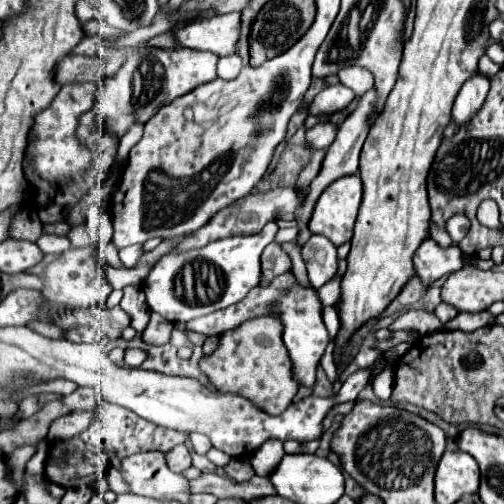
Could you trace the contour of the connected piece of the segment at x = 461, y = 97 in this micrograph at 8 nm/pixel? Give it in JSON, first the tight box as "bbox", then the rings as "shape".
{"bbox":[452,76,490,124],"shape":[[[472,76],[470,80],[466,80],[466,84],[462,86],[462,90],[456,96],[452,118],[458,124],[464,124],[466,120],[470,120],[470,116],[474,116],[474,112],[478,112],[478,106],[486,100],[488,88],[490,88],[490,80],[482,76]]]}

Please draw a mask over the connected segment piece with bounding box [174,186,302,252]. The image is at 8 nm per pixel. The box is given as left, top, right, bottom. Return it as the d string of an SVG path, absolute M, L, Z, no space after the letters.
M274 188L270 192L256 192L256 194L248 194L240 200L236 200L234 204L230 204L228 208L220 210L210 224L206 224L204 228L200 228L198 232L190 234L180 246L176 246L174 252L180 252L184 248L196 248L200 244L208 244L210 240L218 240L218 238L226 238L226 236L238 236L238 234L254 234L260 232L264 228L264 224L268 224L270 220L274 220L274 216L278 212L292 212L296 214L302 206L302 198L298 194L298 188Z

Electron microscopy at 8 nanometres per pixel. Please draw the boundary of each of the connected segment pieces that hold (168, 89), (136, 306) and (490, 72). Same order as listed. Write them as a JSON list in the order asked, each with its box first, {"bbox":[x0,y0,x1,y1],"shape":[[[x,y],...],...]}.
[{"bbox":[92,46,218,140],"shape":[[[140,46],[124,60],[124,64],[114,76],[98,82],[98,94],[92,108],[96,112],[98,130],[104,134],[112,134],[120,140],[130,126],[146,124],[162,106],[170,104],[178,96],[188,94],[196,86],[214,80],[216,62],[218,56],[210,52],[194,52],[188,48],[174,50]]]},{"bbox":[120,286,150,334],"shape":[[[138,286],[124,288],[124,298],[120,306],[130,316],[130,326],[140,334],[148,326],[148,320],[150,320],[150,308],[146,304],[144,292]]]},{"bbox":[478,54,500,78],"shape":[[[486,54],[480,58],[478,68],[480,68],[480,72],[482,72],[482,74],[486,74],[488,78],[492,78],[492,76],[494,76],[494,74],[500,70],[500,66],[498,66],[498,64],[494,64],[494,62],[492,62],[492,60],[490,60]]]}]

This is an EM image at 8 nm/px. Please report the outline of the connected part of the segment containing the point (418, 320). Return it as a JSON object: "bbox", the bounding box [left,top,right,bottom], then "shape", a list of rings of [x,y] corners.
{"bbox":[390,308,442,334],"shape":[[[410,308],[390,324],[390,330],[404,330],[404,328],[416,330],[420,334],[430,334],[430,332],[438,332],[442,328],[442,322],[432,312]]]}

